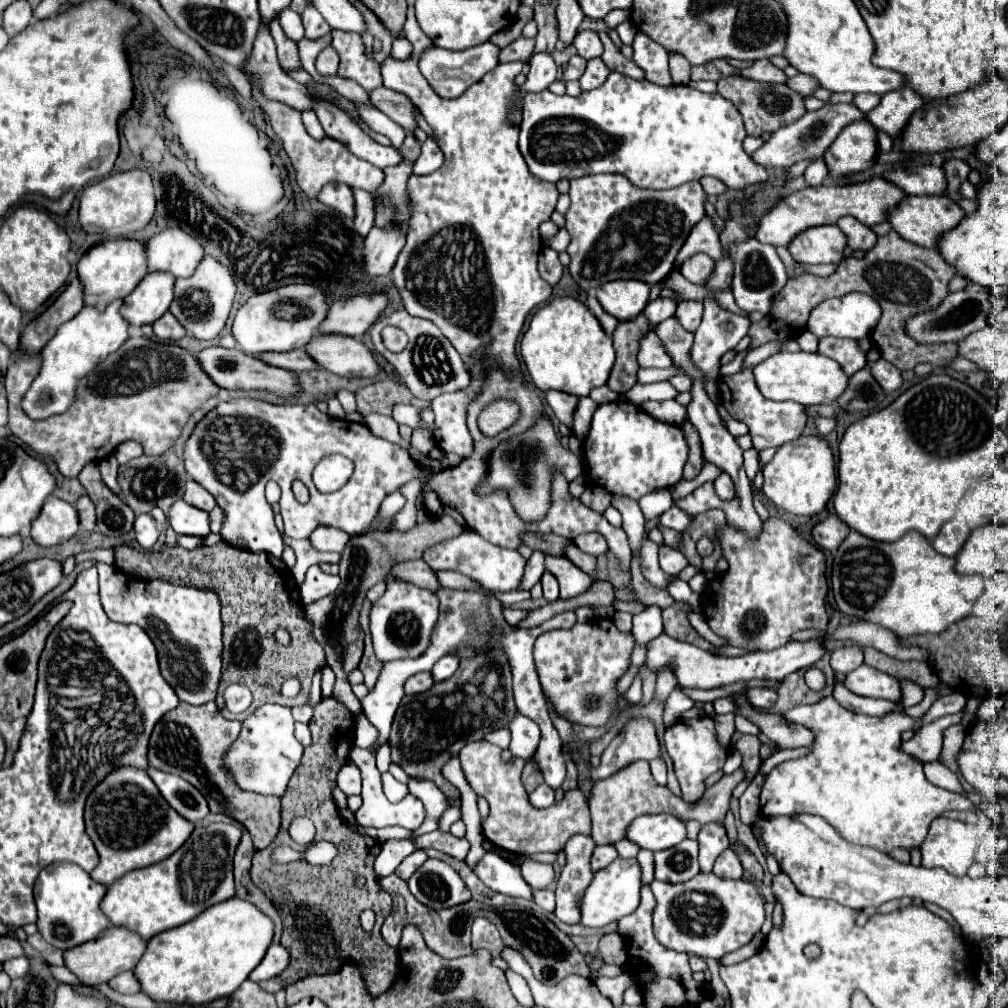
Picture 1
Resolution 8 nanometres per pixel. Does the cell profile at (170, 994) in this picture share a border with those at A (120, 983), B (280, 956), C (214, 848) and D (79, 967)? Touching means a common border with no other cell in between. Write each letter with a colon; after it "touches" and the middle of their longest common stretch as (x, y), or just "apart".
A: touches (137, 980)
B: touches (258, 963)
C: touches (191, 920)
D: touches (141, 956)

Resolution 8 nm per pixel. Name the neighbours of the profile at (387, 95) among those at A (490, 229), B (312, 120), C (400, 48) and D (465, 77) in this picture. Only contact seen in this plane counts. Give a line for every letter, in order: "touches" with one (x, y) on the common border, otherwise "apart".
A: touches (402, 92)
B: apart
C: apart
D: apart

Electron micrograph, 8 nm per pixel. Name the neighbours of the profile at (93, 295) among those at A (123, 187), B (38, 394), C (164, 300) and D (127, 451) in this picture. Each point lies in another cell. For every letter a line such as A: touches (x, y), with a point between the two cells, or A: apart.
A: touches (118, 238)
B: touches (104, 309)
C: touches (135, 286)
D: apart

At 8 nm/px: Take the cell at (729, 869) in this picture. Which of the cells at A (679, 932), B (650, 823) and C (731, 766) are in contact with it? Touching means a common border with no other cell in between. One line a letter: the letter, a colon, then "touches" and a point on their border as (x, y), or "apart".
A: touches (726, 878)
B: apart
C: apart

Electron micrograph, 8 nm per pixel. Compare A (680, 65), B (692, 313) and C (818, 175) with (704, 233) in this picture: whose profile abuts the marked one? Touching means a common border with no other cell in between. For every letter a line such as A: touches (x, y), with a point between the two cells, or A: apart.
A: apart
B: apart
C: apart

